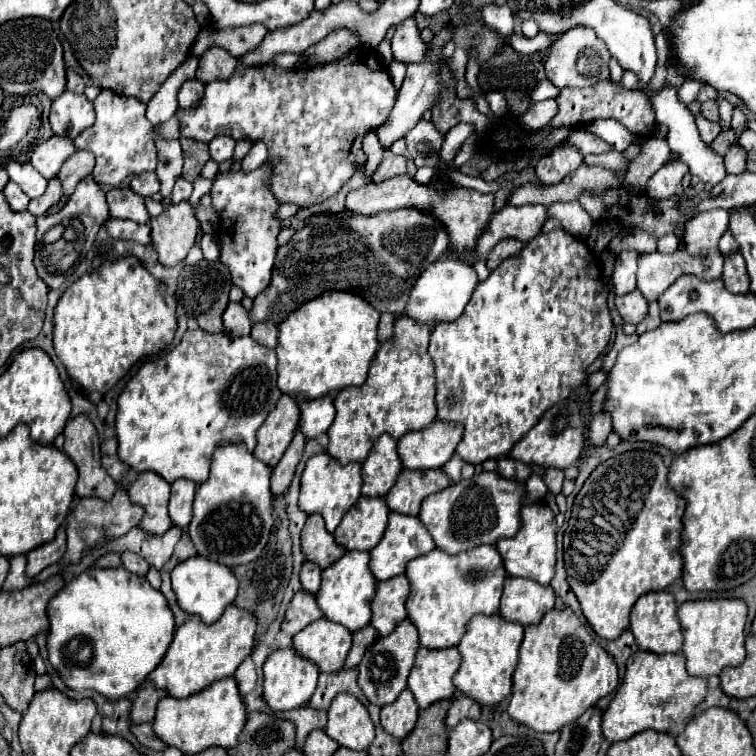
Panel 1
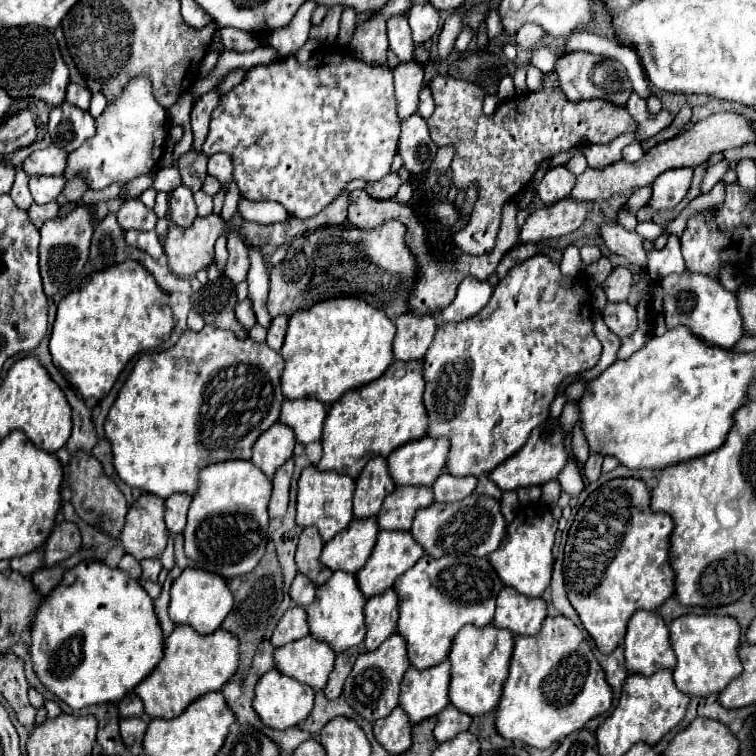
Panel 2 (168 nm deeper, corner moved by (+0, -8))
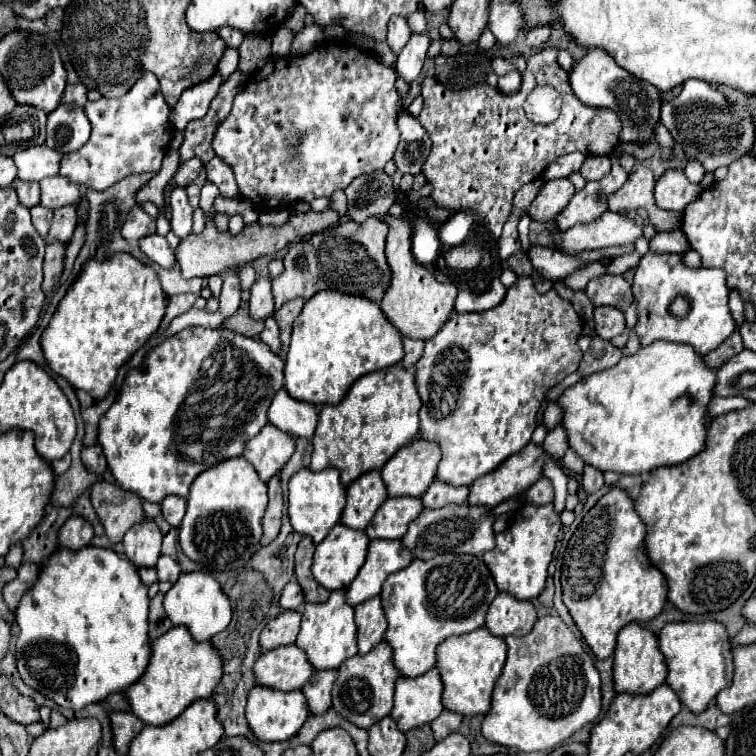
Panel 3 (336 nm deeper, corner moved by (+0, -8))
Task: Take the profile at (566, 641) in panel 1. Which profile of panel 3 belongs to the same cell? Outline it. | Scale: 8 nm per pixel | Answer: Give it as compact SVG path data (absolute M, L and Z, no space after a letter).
M560 616L540 618L528 636L508 636L506 644L508 660L500 678L496 680L492 708L482 722L482 734L486 740L500 746L514 746L522 752L552 750L568 740L576 730L596 720L602 706L600 674L592 662L592 656L588 650L584 650L582 640L574 636L574 632L562 622Z

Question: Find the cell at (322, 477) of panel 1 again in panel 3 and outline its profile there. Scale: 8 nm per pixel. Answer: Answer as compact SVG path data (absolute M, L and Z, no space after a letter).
M302 468L290 478L288 484L288 516L292 528L300 534L312 536L314 544L320 544L326 534L340 522L346 504L346 488L340 484L340 472L336 468L326 468L322 472L312 472L310 468Z

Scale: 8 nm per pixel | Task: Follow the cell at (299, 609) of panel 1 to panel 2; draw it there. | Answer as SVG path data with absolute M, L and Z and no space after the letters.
M292 606L280 618L278 626L274 628L270 642L272 642L274 648L278 648L278 646L284 646L288 642L300 640L304 636L308 636L308 622L306 622L306 616L304 616L304 608Z

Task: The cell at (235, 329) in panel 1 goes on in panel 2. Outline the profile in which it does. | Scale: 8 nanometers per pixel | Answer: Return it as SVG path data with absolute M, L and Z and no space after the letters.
M246 298L246 300L242 300L242 302L236 304L236 318L238 318L240 324L244 324L244 328L248 328L248 330L256 324L256 314L254 314L254 310L252 310L250 298Z

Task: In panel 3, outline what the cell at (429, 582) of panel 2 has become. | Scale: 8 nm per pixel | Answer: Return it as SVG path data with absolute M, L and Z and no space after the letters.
M438 554L432 560L412 560L410 566L406 566L400 572L394 572L384 582L384 588L380 592L382 596L382 608L386 612L388 630L386 630L386 642L392 646L394 652L394 664L402 676L416 678L430 668L436 666L436 648L440 642L444 642L448 636L456 634L468 634L480 626L484 626L484 616L488 612L488 604L496 598L498 588L496 582L484 564L482 558L470 556L470 554Z

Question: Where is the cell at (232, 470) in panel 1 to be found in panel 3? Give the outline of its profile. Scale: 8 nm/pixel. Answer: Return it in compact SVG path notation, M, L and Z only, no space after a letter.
M246 458L224 460L196 476L188 496L188 510L180 524L182 552L212 574L240 570L260 548L262 516L268 504L266 484Z

